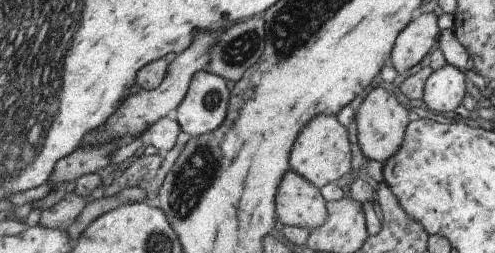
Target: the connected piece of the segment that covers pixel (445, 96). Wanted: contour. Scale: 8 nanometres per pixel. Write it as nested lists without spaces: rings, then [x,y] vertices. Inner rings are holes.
[[[452,65],[434,71],[425,85],[423,103],[439,116],[449,116],[464,98],[464,74]]]

